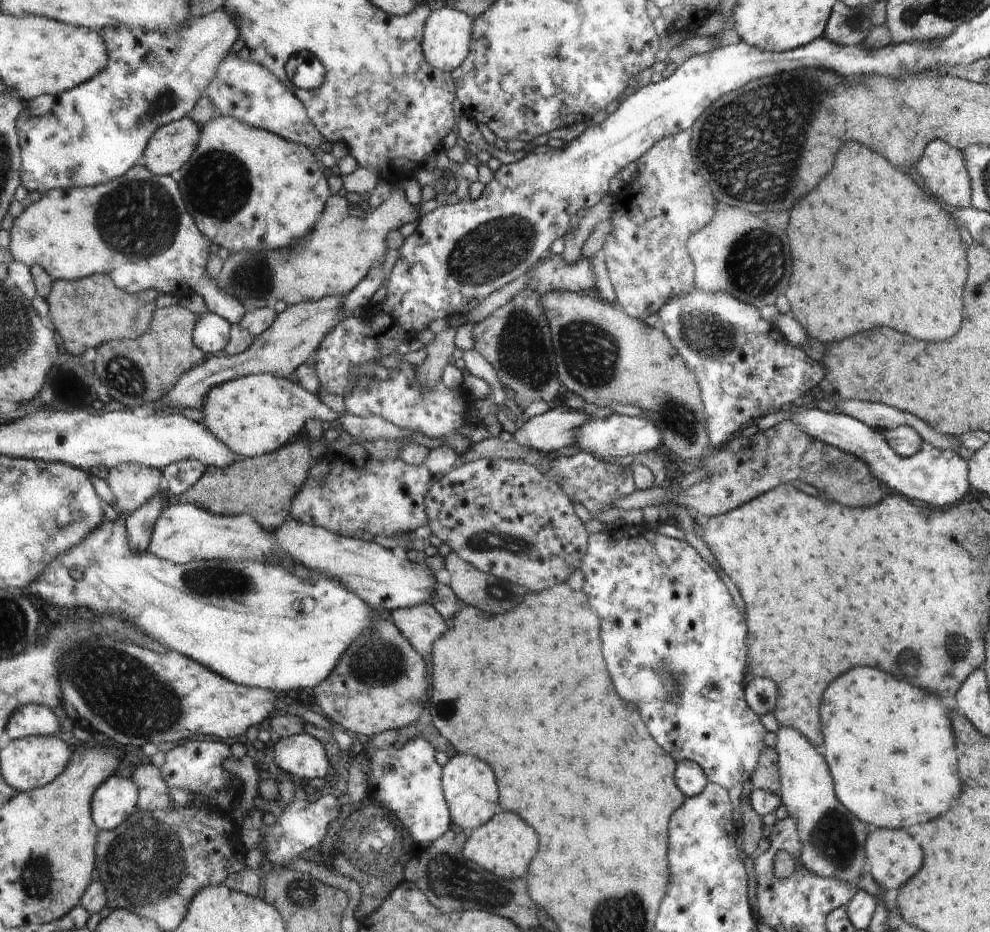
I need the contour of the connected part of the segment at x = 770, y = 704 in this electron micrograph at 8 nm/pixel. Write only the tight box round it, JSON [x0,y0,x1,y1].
[747,676,779,718]

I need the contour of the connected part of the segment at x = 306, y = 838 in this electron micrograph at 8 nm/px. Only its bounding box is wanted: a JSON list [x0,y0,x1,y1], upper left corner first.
[254,790,340,871]

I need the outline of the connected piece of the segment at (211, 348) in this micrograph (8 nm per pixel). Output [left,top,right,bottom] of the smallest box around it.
[195,313,232,356]

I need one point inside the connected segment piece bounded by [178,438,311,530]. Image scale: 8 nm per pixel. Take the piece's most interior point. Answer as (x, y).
(277, 478)

